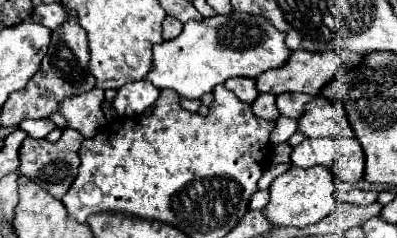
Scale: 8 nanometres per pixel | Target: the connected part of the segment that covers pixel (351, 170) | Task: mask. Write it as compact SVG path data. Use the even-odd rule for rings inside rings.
M339 138L339 158L333 164L333 174L341 182L355 184L365 172L365 154L357 138Z

